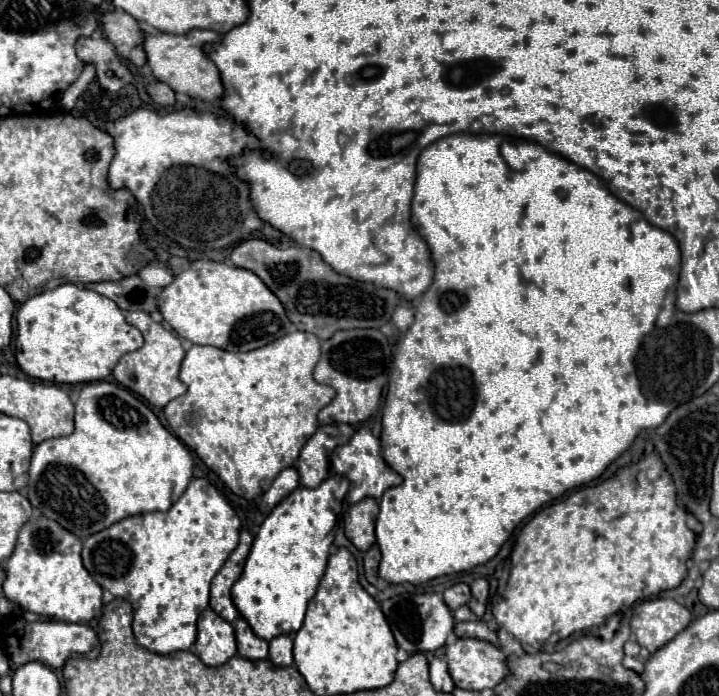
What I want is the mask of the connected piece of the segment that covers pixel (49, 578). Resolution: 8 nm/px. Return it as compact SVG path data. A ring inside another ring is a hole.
M38 517L36 521L24 523L18 533L14 553L2 565L6 573L6 599L54 621L88 623L102 607L102 587L84 569L80 551L82 541L70 531L64 531L60 523L48 517Z

